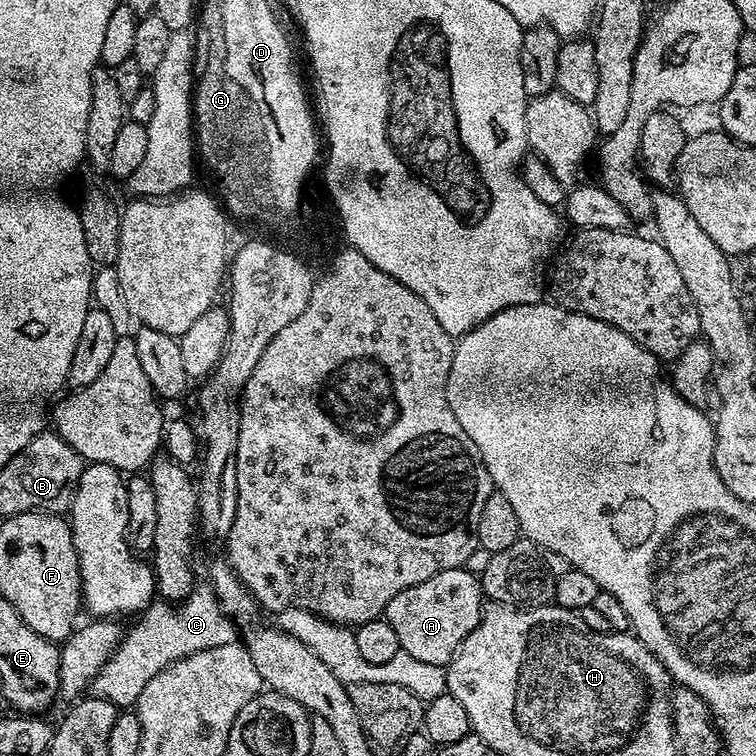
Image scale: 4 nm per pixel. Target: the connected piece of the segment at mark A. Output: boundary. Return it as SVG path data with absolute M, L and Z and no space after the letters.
M463 567L442 570L434 574L434 578L426 578L426 582L418 582L418 586L410 586L394 594L383 619L394 626L401 652L422 662L430 662L430 666L444 668L456 657L464 639L476 629L485 607L486 597L480 589L479 575Z

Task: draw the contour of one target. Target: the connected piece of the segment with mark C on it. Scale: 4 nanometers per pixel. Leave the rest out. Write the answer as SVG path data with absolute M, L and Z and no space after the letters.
M193 587L189 596L179 602L153 602L139 613L137 620L140 621L121 635L114 654L110 654L102 670L92 679L91 695L115 704L117 709L131 709L142 690L146 690L146 682L150 682L154 674L166 670L166 666L195 652L237 643L237 621L224 611L211 587L203 587Z

